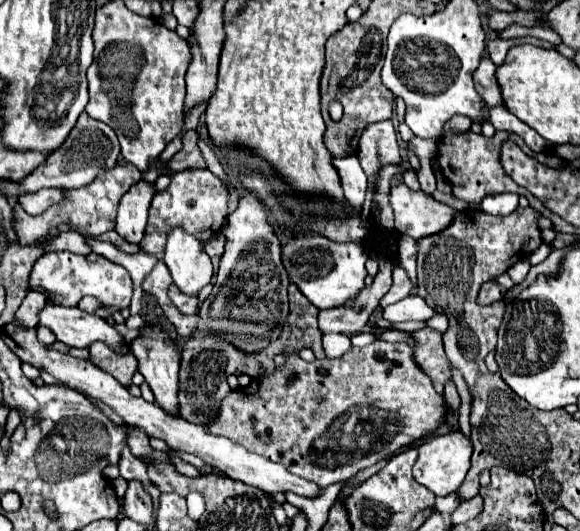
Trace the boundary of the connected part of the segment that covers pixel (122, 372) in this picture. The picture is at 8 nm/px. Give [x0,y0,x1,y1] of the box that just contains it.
[89,342,137,386]

